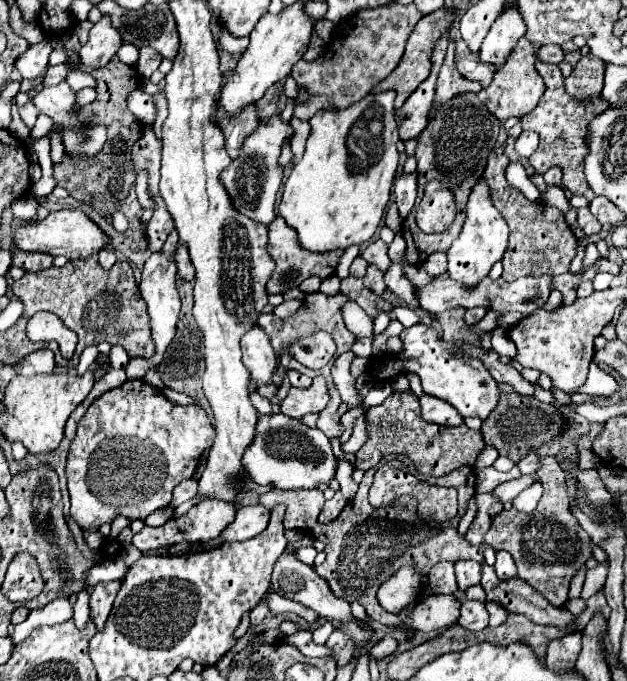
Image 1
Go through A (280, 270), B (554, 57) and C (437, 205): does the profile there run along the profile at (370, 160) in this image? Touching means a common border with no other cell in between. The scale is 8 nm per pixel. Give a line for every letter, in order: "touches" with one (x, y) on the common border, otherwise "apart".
A: touches (303, 247)
B: apart
C: apart

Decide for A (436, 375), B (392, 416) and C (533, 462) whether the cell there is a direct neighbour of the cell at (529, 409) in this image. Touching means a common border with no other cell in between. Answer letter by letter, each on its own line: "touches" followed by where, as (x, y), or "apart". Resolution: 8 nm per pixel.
A: touches (496, 403)
B: touches (483, 437)
C: touches (526, 454)

